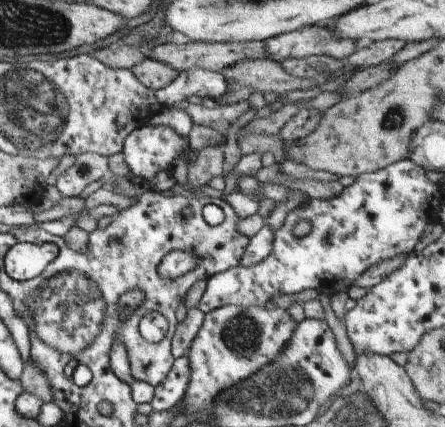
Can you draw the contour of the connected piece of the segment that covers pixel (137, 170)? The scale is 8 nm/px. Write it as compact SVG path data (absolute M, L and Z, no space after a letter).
M143 125L125 139L123 157L130 174L149 182L159 171L170 171L173 159L190 149L188 137L176 133L171 127Z

